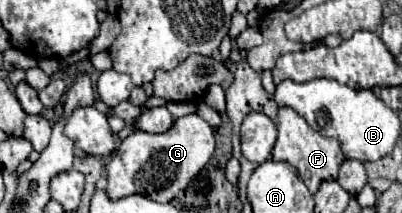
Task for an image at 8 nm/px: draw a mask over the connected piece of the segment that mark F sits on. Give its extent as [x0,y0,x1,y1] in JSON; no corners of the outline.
[271,107,345,193]

